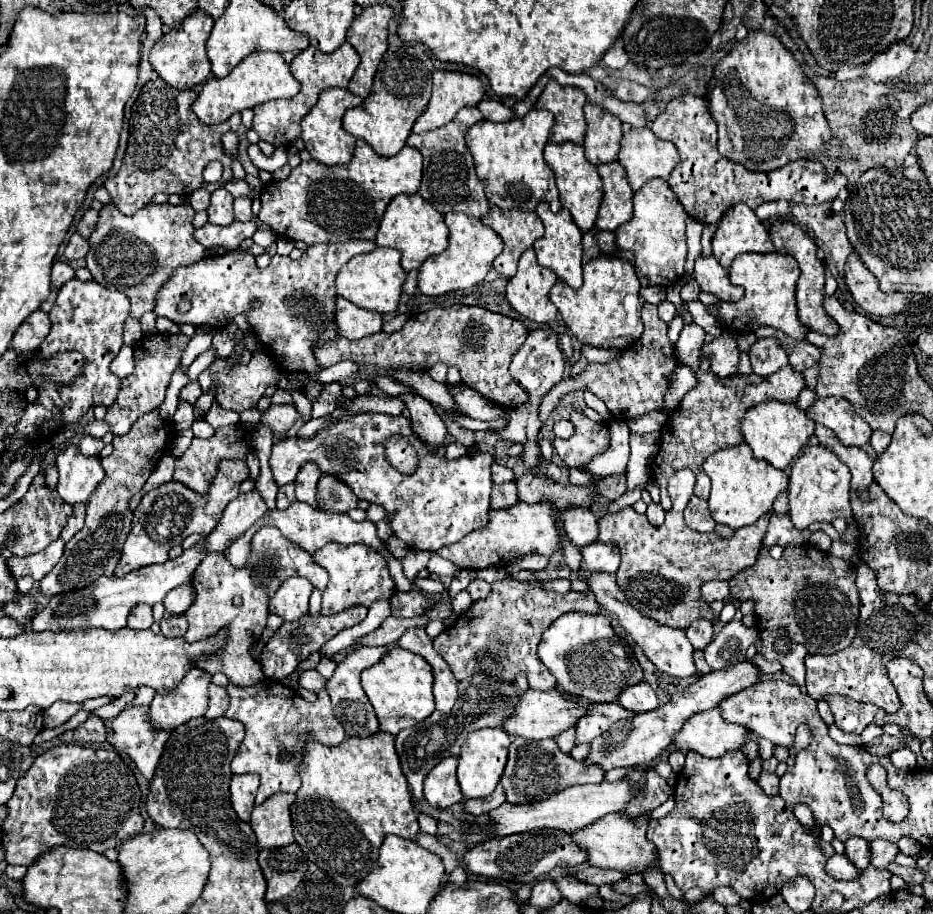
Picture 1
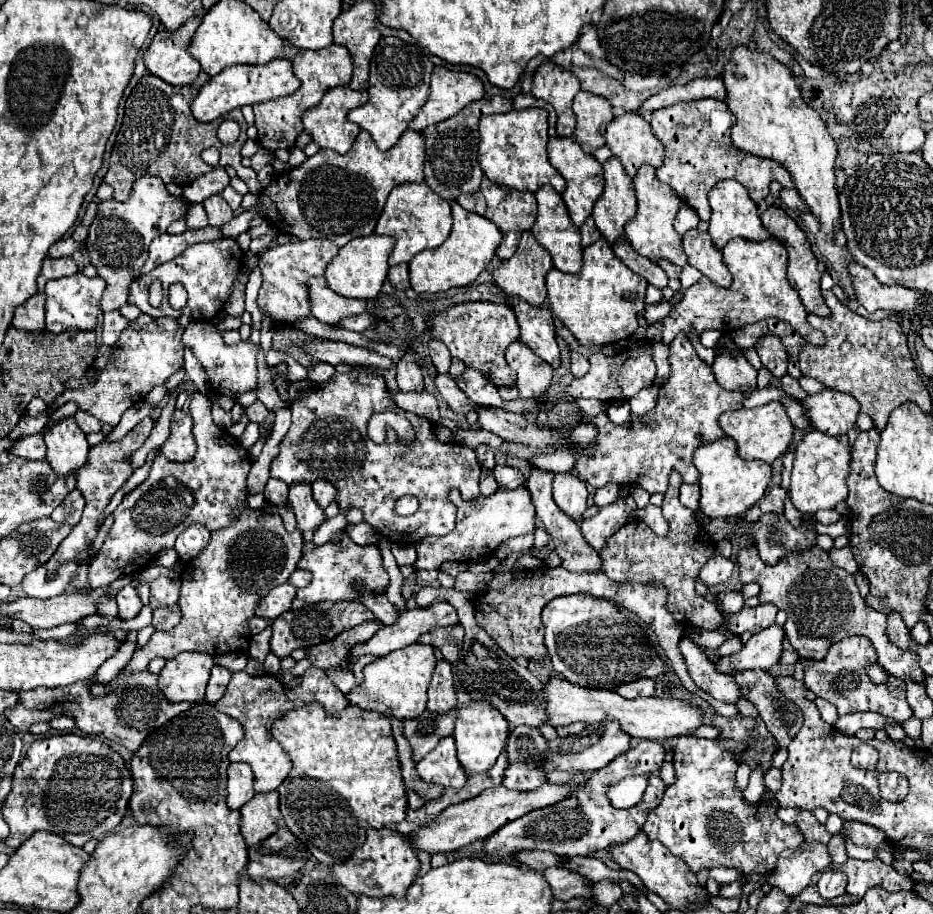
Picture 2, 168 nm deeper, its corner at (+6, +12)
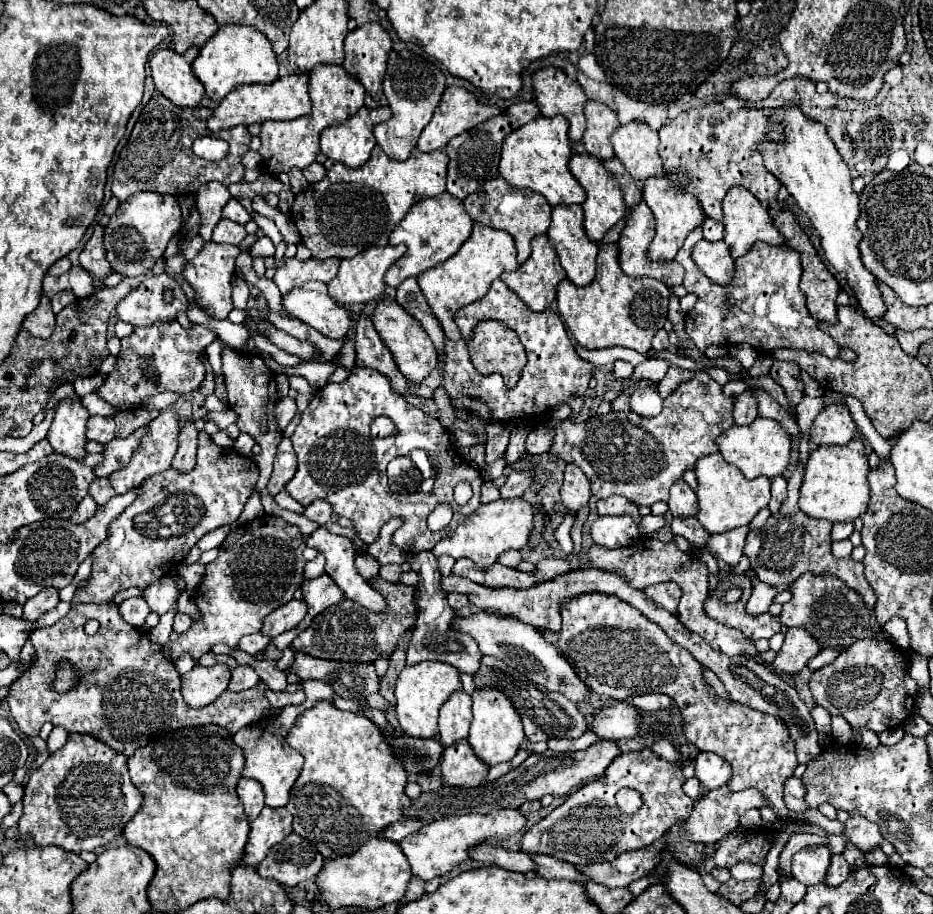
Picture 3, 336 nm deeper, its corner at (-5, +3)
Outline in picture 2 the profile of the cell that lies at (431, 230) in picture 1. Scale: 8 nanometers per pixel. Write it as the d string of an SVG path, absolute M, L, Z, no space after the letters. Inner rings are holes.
M401 184L397 186L387 202L385 210L375 226L375 234L393 234L395 236L395 246L389 256L389 266L409 262L415 254L427 250L427 248L437 248L441 246L453 226L453 216L451 216L451 206L447 200L443 200L437 192L429 190L429 186L423 184Z

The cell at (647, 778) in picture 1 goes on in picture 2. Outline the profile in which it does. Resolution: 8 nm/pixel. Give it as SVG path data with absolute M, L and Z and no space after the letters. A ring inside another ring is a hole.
M641 740L635 748L629 748L629 752L621 754L621 758L615 758L609 762L609 766L603 766L601 770L593 772L583 784L581 794L573 794L573 798L565 798L565 802L557 802L557 806L549 806L549 810L535 810L533 814L525 814L523 818L517 818L517 822L505 824L501 830L497 830L489 840L485 842L485 852L509 858L509 854L517 850L545 850L553 852L557 856L589 856L597 850L605 850L609 846L627 842L633 838L645 824L647 814L657 808L663 800L665 784L659 778L659 770L665 758L665 750L657 742ZM627 776L647 776L647 790L643 794L643 800L627 810L617 810L611 806L607 798L607 788Z

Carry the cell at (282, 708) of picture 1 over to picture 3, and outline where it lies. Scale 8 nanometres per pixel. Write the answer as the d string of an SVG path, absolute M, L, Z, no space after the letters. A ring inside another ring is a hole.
M304 681L304 691L306 691L308 699L302 705L286 705L278 715L272 715L272 717L256 721L252 725L246 725L234 735L236 743L240 743L240 747L244 747L244 755L246 755L246 765L244 765L242 777L250 777L250 779L256 779L262 783L268 807L282 807L288 803L290 789L292 789L294 781L298 779L302 765L304 765L304 757L298 751L294 751L292 747L288 747L286 743L286 735L288 735L290 727L294 725L296 717L302 711L310 709L316 701L330 701L330 703L334 701L334 689L324 681Z

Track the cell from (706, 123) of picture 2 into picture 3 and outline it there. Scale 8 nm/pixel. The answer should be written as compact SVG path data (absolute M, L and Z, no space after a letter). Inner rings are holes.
M710 103L680 113L658 133L660 157L664 161L666 177L672 177L672 173L682 169L686 175L684 191L692 193L700 201L706 217L710 219L722 221L722 199L730 187L744 185L764 205L770 205L782 187L782 183L764 167L762 155L758 151L758 141L782 141L784 131L780 127L774 127L762 109L744 107L730 111L722 103Z

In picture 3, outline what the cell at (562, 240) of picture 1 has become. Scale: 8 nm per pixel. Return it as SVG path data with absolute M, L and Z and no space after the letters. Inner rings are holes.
M556 205L552 207L552 223L548 229L548 239L550 245L554 247L562 269L566 271L568 279L574 285L590 285L596 273L596 255L598 255L598 245L594 241L590 241L584 233L582 227L582 207L580 205Z

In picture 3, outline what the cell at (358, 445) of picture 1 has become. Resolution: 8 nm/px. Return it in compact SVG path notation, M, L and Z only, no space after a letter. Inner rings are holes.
M354 367L344 383L328 383L316 391L290 439L298 455L298 469L286 485L286 491L304 507L316 499L328 499L338 517L354 521L354 529L366 545L380 537L380 529L388 519L404 517L406 523L392 535L392 543L410 555L430 551L440 539L448 537L460 525L464 515L474 513L482 505L482 473L468 463L458 461L450 433L438 419L408 405L404 397L392 389L390 379L374 369ZM368 413L372 413L372 419ZM380 415L386 415L396 423L396 435L388 439L372 439L370 423ZM414 449L424 451L428 457L428 465L420 469L422 483L390 485L386 475L388 463L394 457L410 455ZM460 481L468 481L474 491L466 505L458 505L452 497L452 489ZM440 503L448 503L456 513L446 529L434 533L426 527L426 517Z

